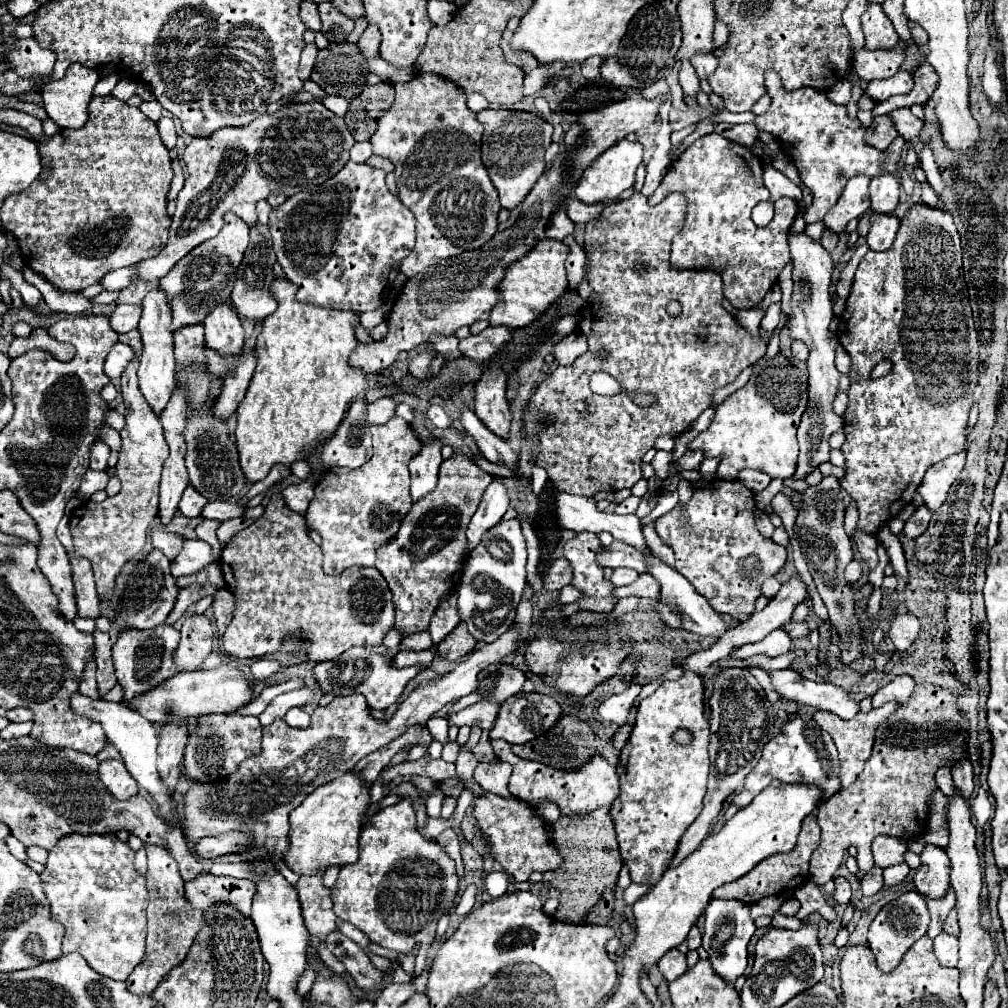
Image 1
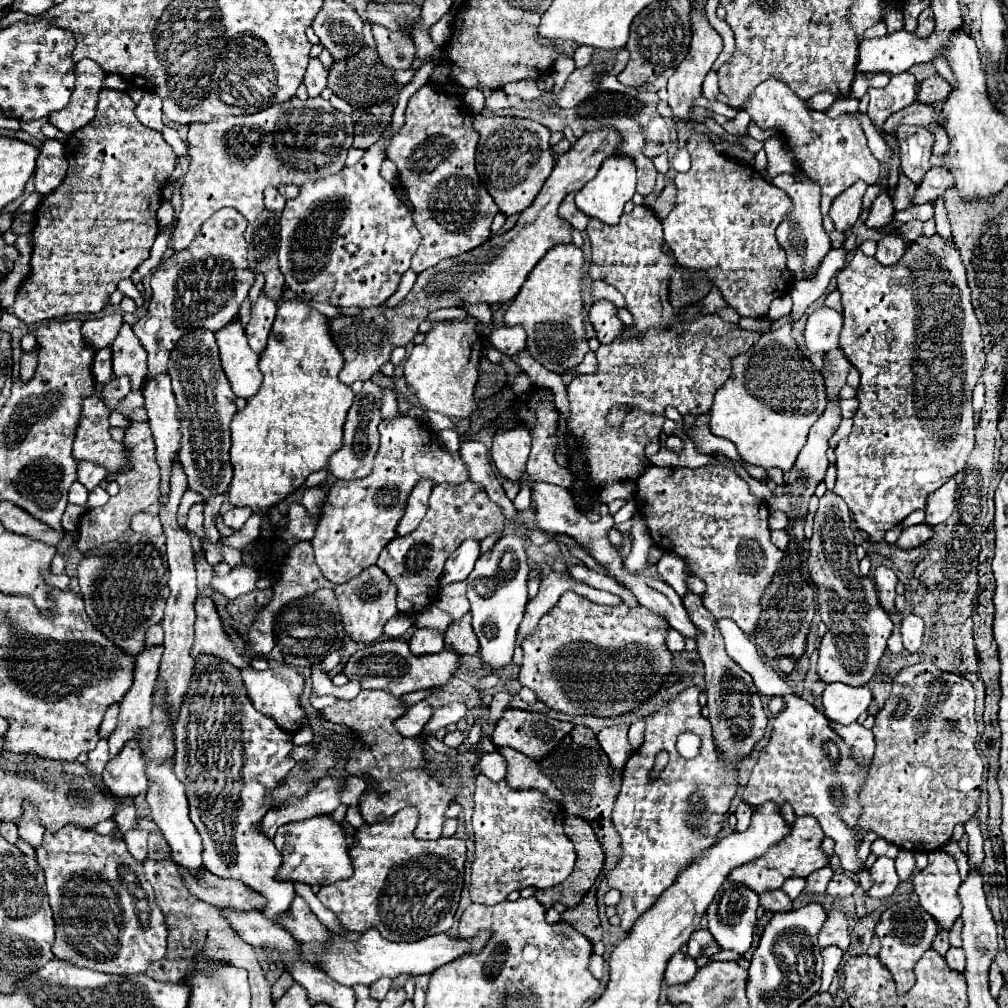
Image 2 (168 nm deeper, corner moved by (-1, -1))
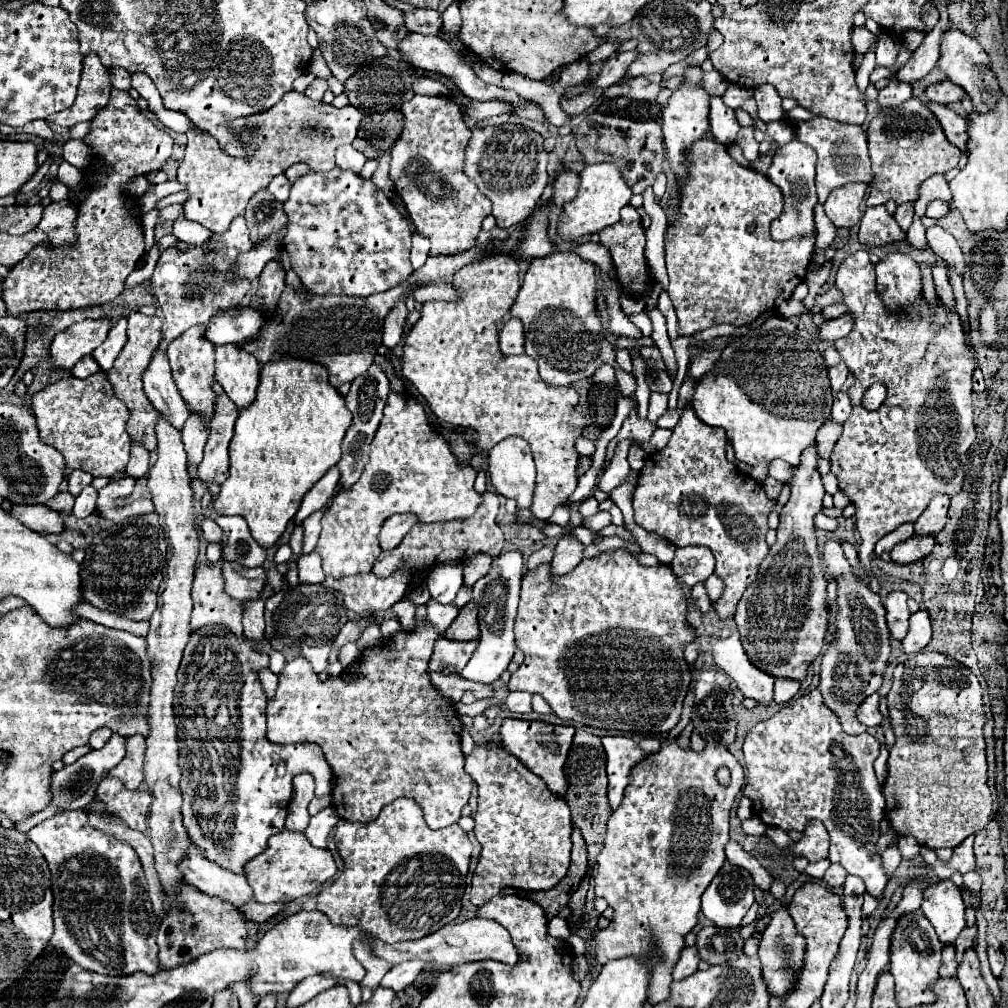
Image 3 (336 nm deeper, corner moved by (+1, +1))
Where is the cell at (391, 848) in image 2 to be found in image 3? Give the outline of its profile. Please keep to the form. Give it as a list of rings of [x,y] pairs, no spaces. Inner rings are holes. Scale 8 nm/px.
[[[397,799],[389,803],[387,807],[383,807],[377,821],[369,825],[339,821],[333,841],[343,859],[343,873],[333,883],[321,887],[321,893],[317,895],[319,901],[317,909],[321,909],[333,925],[360,928],[360,935],[353,943],[353,953],[366,971],[359,987],[363,993],[363,1001],[369,1001],[373,991],[379,987],[383,975],[394,965],[374,957],[368,941],[372,939],[379,939],[383,943],[415,941],[455,921],[461,911],[461,897],[465,891],[465,877],[469,871],[473,843],[457,823],[439,831],[429,829],[423,819],[421,807],[411,799]]]

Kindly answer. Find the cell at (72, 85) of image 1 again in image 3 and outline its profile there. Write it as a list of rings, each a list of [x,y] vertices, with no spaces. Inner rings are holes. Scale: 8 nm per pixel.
[[[87,55],[83,61],[83,73],[75,103],[65,111],[49,115],[47,121],[61,127],[73,127],[81,121],[93,121],[95,115],[103,107],[107,107],[111,89],[113,85],[111,85],[109,69],[103,67],[97,55]]]

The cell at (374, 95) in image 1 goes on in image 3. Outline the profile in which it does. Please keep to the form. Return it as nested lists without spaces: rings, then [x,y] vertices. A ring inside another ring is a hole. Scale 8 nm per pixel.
[[[401,111],[373,113],[363,119],[357,139],[353,141],[353,147],[361,151],[367,159],[379,159],[401,137],[401,131],[403,131]]]

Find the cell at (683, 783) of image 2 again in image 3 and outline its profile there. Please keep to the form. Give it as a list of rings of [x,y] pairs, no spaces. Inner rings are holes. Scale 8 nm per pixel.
[[[663,739],[661,751],[649,755],[633,769],[625,799],[607,821],[605,847],[597,857],[593,889],[597,897],[603,897],[609,907],[613,907],[615,915],[609,927],[595,935],[595,959],[597,965],[605,965],[611,959],[635,957],[639,963],[651,965],[647,991],[647,1001],[651,1005],[667,999],[673,981],[671,971],[681,955],[681,949],[685,947],[685,935],[697,925],[701,895],[725,861],[729,811],[743,783],[743,767],[725,747],[705,747],[701,753],[695,753],[693,749],[681,749],[677,741]],[[719,767],[729,769],[729,785],[721,785],[717,781]]]

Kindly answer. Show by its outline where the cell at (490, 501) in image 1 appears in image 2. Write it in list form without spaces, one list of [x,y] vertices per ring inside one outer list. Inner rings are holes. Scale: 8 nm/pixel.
[[[471,539],[467,543],[463,541],[463,545],[447,559],[441,585],[453,583],[453,581],[465,581],[473,571],[477,557],[479,557],[479,541],[477,539]]]

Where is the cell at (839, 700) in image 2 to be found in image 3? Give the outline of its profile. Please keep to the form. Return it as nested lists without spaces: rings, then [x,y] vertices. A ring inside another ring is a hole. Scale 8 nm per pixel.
[[[871,695],[869,699],[865,699],[859,709],[857,709],[857,719],[861,719],[863,725],[867,727],[879,727],[883,725],[883,715],[879,711],[879,695]]]

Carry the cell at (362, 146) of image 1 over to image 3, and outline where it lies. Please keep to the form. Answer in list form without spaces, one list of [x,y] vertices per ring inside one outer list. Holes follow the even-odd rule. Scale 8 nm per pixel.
[[[345,145],[345,147],[339,147],[337,151],[335,151],[335,165],[339,167],[339,169],[349,169],[349,171],[353,171],[353,173],[359,173],[361,169],[363,169],[363,165],[365,165],[365,157],[359,153],[359,151],[355,151],[351,145]]]

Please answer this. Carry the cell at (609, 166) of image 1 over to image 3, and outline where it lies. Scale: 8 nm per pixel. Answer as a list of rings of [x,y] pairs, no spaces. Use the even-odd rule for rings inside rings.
[[[601,163],[601,165],[585,165],[585,169],[579,173],[579,193],[573,201],[565,203],[563,213],[557,223],[557,233],[565,241],[577,241],[585,235],[593,235],[603,231],[605,227],[617,223],[621,207],[625,207],[633,193],[629,185],[621,179],[619,169],[613,163]]]

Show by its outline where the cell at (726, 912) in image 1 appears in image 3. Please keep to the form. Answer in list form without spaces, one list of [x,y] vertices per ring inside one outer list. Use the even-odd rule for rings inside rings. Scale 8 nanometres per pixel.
[[[725,861],[701,897],[701,911],[717,927],[739,927],[753,901],[751,873]]]

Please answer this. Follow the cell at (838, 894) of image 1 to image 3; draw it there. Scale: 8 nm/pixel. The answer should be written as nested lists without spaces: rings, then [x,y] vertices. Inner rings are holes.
[[[831,863],[829,869],[825,871],[823,875],[823,881],[829,885],[829,887],[841,887],[845,883],[845,877],[847,877],[847,871],[839,865],[839,863]]]

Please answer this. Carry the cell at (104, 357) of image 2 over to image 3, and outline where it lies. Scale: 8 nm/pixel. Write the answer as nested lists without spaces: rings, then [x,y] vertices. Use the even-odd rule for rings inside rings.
[[[87,355],[85,359],[81,359],[75,367],[73,367],[73,375],[75,377],[89,377],[89,375],[93,375],[93,373],[97,373],[97,371],[101,371],[101,367],[97,367],[97,361],[95,359],[91,359],[91,355]]]

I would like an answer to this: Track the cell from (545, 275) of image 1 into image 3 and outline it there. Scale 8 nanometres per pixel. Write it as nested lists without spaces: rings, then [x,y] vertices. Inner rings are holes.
[[[553,253],[533,259],[529,265],[509,313],[523,321],[525,353],[537,361],[545,383],[559,387],[591,381],[603,363],[609,363],[619,371],[615,345],[611,337],[603,337],[605,327],[597,315],[595,299],[595,265],[581,259],[577,253]]]

